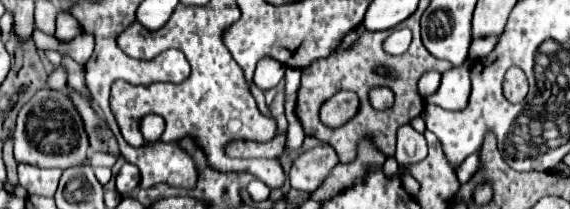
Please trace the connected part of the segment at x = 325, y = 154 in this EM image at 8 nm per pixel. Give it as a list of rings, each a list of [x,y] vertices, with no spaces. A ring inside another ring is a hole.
[[[327,144],[299,154],[293,160],[293,166],[289,170],[291,188],[301,190],[301,192],[315,190],[321,184],[321,180],[329,174],[333,164],[337,164],[337,162],[339,162],[339,158],[337,158],[335,150]]]

